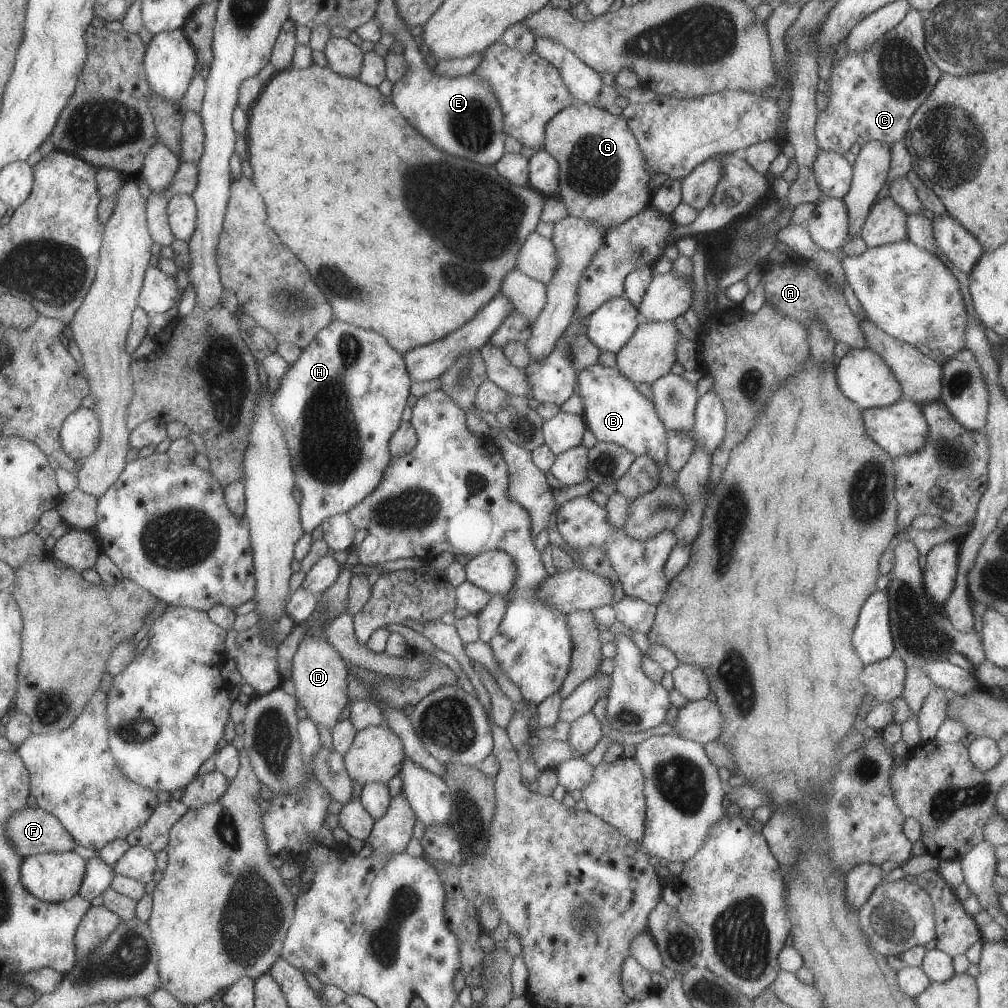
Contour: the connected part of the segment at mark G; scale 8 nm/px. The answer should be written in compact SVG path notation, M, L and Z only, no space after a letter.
M575 102L563 108L551 117L543 134L543 149L556 160L559 170L559 198L567 209L569 217L575 217L593 224L599 224L607 230L615 227L627 218L650 205L652 192L647 188L651 175L643 162L643 154L624 118L612 115L605 108L587 106Z

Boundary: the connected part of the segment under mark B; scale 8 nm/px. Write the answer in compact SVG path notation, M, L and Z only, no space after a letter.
M593 364L579 370L576 374L578 394L582 399L582 416L586 427L597 441L607 444L619 444L621 448L637 456L651 456L659 468L659 483L665 486L673 484L677 473L667 466L667 431L655 412L651 399L645 398L627 376L623 376L616 367L604 367Z

